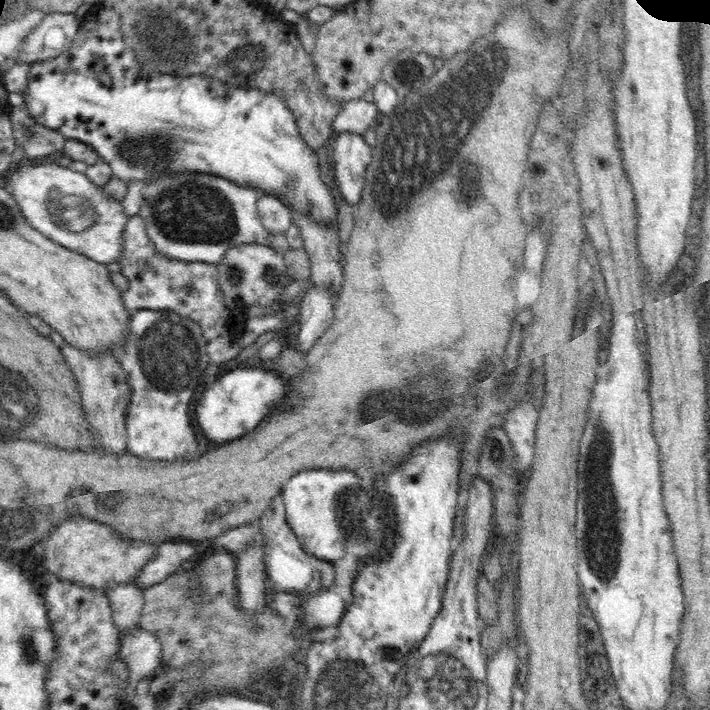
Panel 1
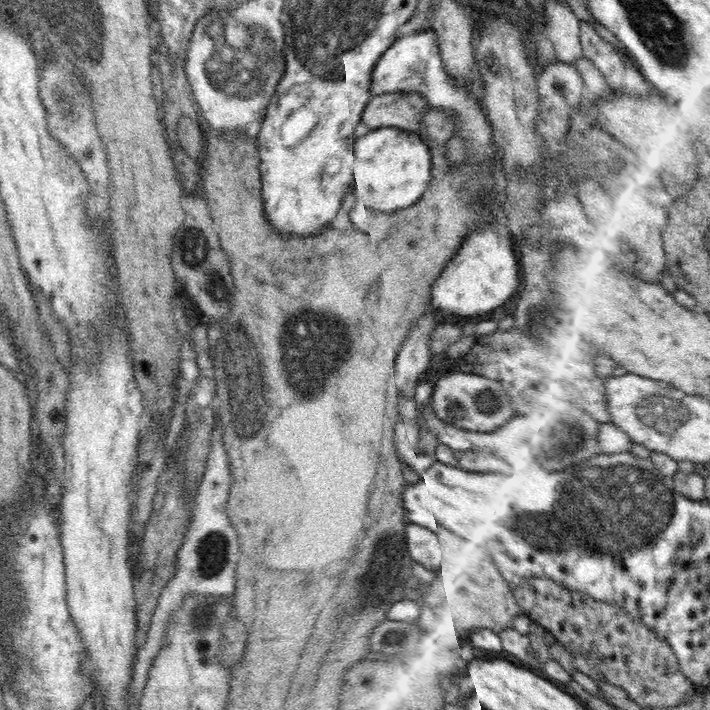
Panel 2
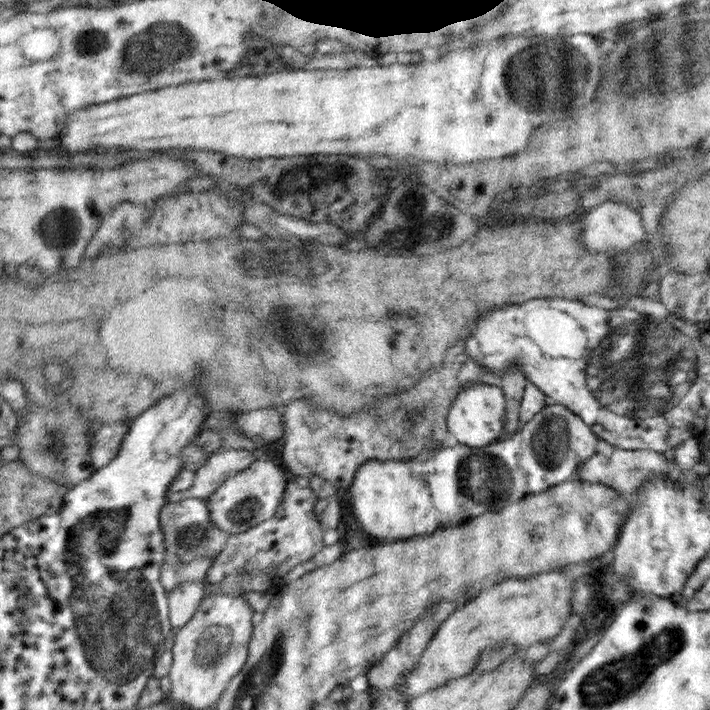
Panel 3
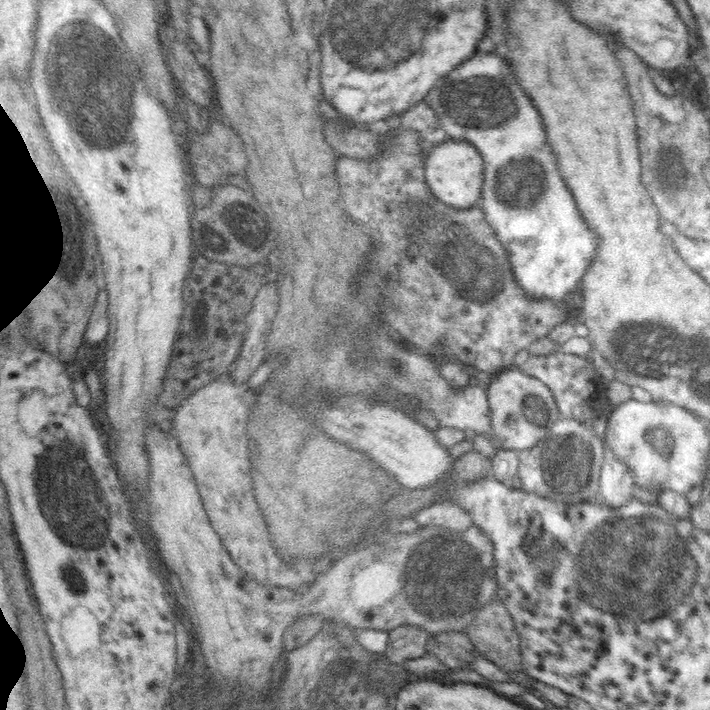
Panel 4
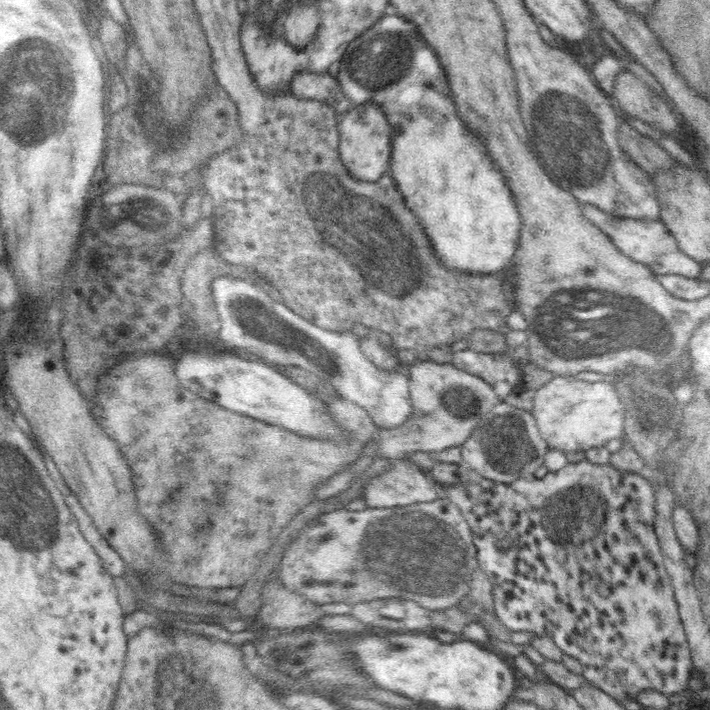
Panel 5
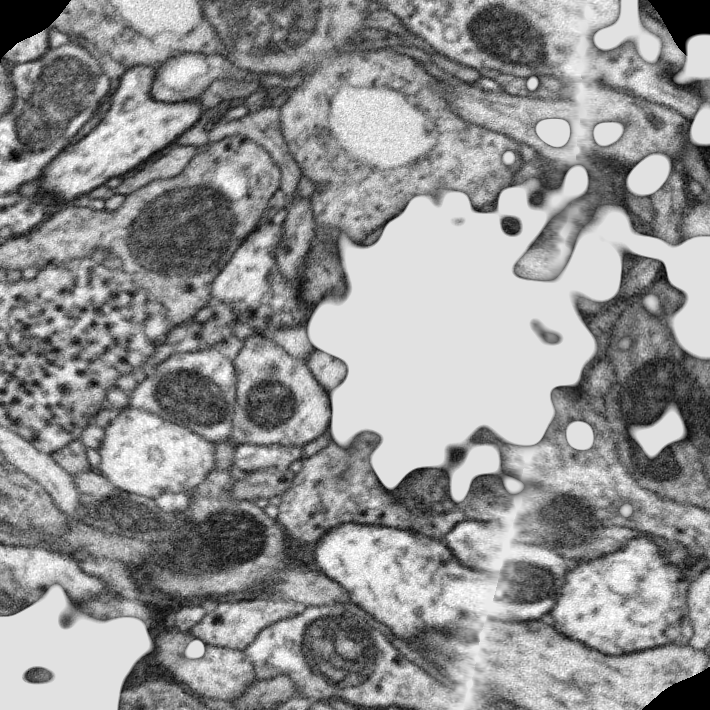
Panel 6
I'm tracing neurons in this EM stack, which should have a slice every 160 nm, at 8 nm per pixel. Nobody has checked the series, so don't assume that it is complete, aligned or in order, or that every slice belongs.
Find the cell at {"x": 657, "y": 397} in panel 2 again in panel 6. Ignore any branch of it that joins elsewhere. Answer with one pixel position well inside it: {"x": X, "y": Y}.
{"x": 147, "y": 452}

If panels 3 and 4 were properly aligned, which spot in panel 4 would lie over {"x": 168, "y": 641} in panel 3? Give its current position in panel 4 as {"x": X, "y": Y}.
{"x": 664, "y": 502}

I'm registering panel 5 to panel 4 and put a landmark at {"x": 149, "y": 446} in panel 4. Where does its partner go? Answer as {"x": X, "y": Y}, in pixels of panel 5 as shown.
{"x": 91, "y": 450}

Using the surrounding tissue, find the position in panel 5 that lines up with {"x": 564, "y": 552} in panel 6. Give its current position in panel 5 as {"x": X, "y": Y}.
{"x": 329, "y": 73}

